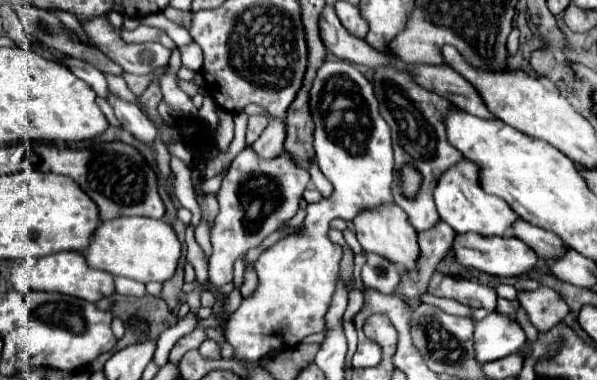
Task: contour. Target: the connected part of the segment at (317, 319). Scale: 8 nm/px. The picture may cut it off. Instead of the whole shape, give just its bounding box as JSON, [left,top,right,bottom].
[226,60,394,362]

